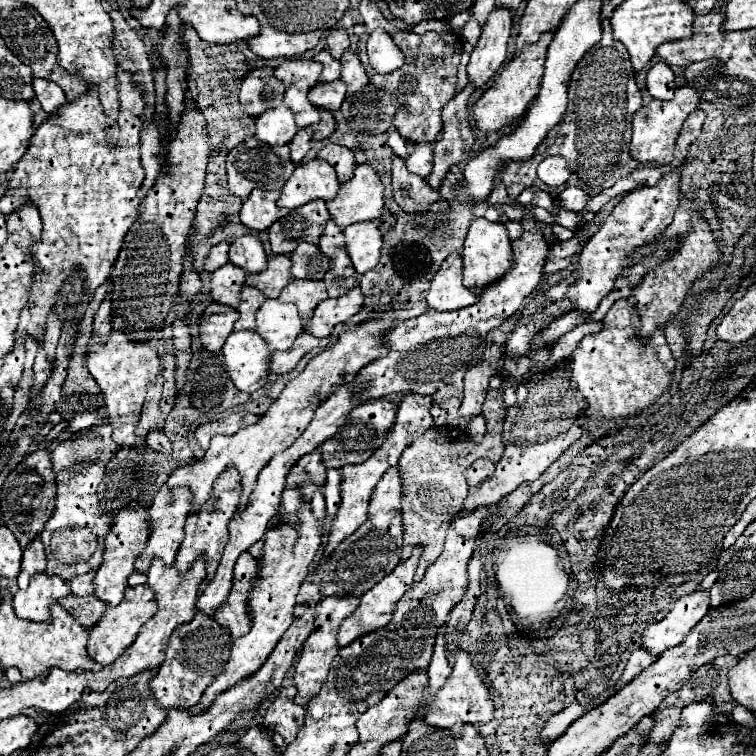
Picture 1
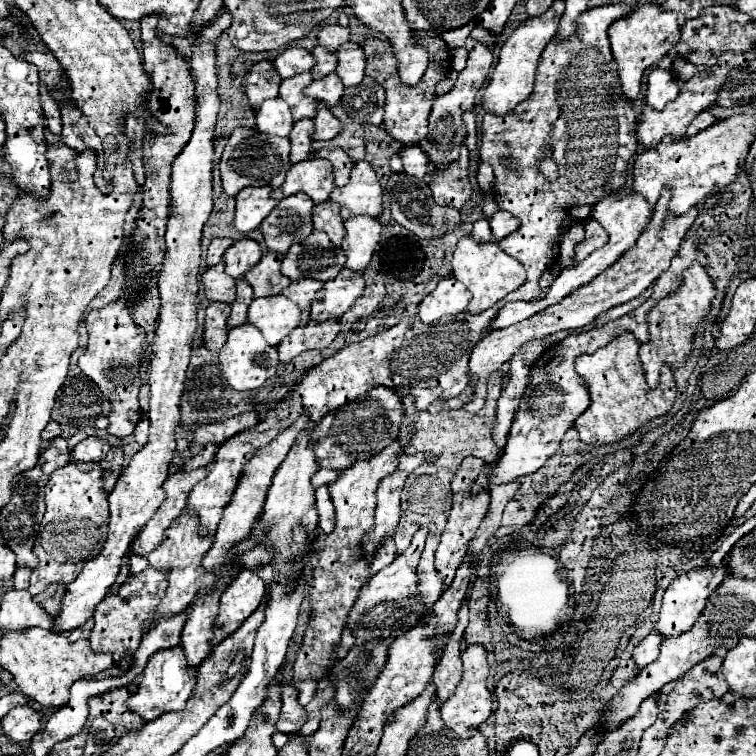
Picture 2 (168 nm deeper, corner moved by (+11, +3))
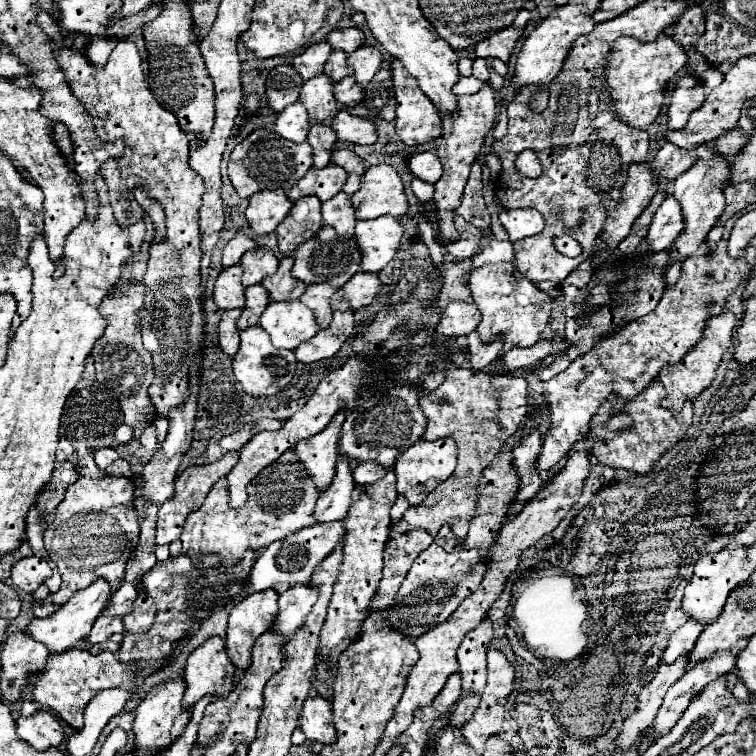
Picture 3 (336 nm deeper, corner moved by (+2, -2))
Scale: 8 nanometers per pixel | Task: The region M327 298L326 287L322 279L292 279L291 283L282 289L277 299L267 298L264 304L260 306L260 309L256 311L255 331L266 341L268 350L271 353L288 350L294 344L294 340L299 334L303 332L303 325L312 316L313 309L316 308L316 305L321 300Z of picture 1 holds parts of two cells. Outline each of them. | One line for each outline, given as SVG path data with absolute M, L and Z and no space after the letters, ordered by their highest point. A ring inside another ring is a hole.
M292 279L277 297L280 302L296 305L304 321L309 320L316 305L327 298L326 287L322 279Z
M267 298L255 314L255 331L262 336L271 353L288 350L303 332L305 323L296 305Z

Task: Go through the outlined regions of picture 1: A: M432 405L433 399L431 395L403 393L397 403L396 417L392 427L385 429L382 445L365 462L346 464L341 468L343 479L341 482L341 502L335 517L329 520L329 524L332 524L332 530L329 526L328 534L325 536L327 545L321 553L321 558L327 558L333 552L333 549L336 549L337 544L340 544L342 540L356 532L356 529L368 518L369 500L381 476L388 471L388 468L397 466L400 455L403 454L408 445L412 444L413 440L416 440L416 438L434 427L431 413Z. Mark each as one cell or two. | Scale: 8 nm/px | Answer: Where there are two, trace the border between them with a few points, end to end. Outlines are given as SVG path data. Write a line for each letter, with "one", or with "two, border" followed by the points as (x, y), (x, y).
A: one

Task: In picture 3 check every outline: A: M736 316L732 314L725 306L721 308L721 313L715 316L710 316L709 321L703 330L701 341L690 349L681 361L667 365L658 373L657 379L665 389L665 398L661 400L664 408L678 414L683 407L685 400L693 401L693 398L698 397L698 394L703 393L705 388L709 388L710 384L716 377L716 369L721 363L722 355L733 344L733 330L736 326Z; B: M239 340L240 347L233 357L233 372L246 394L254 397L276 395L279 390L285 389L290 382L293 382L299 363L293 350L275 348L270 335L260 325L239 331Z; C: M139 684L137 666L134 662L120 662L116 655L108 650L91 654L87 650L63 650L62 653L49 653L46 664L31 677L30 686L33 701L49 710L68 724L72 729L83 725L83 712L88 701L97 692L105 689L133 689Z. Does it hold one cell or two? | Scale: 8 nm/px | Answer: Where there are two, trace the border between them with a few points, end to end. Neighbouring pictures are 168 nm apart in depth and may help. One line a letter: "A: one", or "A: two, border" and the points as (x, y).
A: one
B: one
C: one

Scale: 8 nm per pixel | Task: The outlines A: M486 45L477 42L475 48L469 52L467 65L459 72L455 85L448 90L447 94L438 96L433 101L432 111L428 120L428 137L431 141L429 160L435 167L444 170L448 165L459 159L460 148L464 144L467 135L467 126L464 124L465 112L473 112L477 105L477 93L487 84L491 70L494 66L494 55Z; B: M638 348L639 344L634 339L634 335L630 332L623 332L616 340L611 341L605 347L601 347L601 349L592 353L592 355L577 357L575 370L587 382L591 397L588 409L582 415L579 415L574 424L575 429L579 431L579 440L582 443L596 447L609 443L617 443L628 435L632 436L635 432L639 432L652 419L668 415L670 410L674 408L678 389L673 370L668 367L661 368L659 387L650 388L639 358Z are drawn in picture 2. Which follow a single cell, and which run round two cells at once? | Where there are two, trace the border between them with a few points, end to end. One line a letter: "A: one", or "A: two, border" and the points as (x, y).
A: one
B: one

